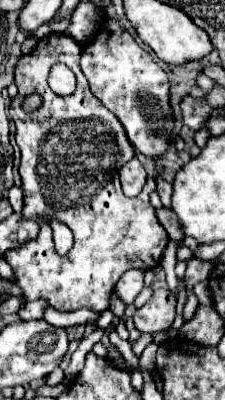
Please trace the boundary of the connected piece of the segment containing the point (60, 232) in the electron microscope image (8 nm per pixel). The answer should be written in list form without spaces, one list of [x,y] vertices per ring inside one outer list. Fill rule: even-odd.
[[[48,217],[46,221],[52,225],[52,231],[54,231],[54,243],[56,243],[58,253],[68,253],[68,247],[72,245],[72,231],[70,231],[64,223],[56,221],[56,217]]]

